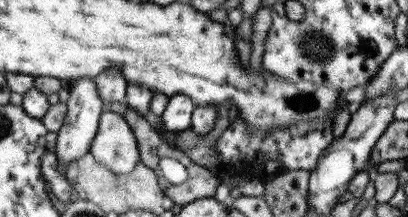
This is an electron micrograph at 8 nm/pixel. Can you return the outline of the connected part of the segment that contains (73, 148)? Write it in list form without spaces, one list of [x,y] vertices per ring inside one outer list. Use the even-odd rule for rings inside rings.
[[[90,76],[74,81],[67,104],[69,112],[62,129],[57,132],[56,144],[56,153],[60,158],[59,170],[62,173],[62,177],[66,167],[69,166],[71,161],[78,161],[78,159],[82,159],[86,153],[91,153],[93,139],[98,133],[102,114],[106,110],[106,103],[98,91],[95,77]]]

